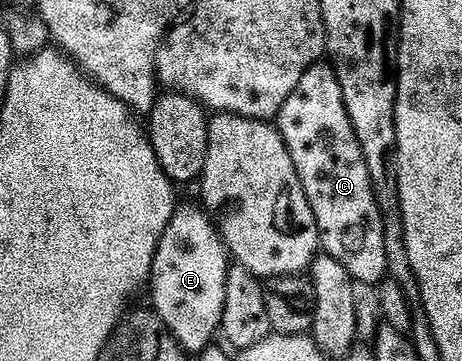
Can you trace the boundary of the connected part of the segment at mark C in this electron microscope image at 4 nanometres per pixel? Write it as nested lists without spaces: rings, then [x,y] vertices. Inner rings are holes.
[[[333,65],[313,66],[302,77],[300,84],[288,96],[284,108],[278,113],[276,129],[292,156],[292,164],[300,176],[300,184],[312,204],[320,235],[320,246],[329,257],[340,260],[353,276],[355,283],[377,287],[387,277],[384,252],[384,224],[376,196],[372,188],[372,176],[368,176],[368,164],[364,164],[364,152],[360,152],[360,140],[352,128],[348,108],[344,108],[344,92],[340,92],[340,80]]]

